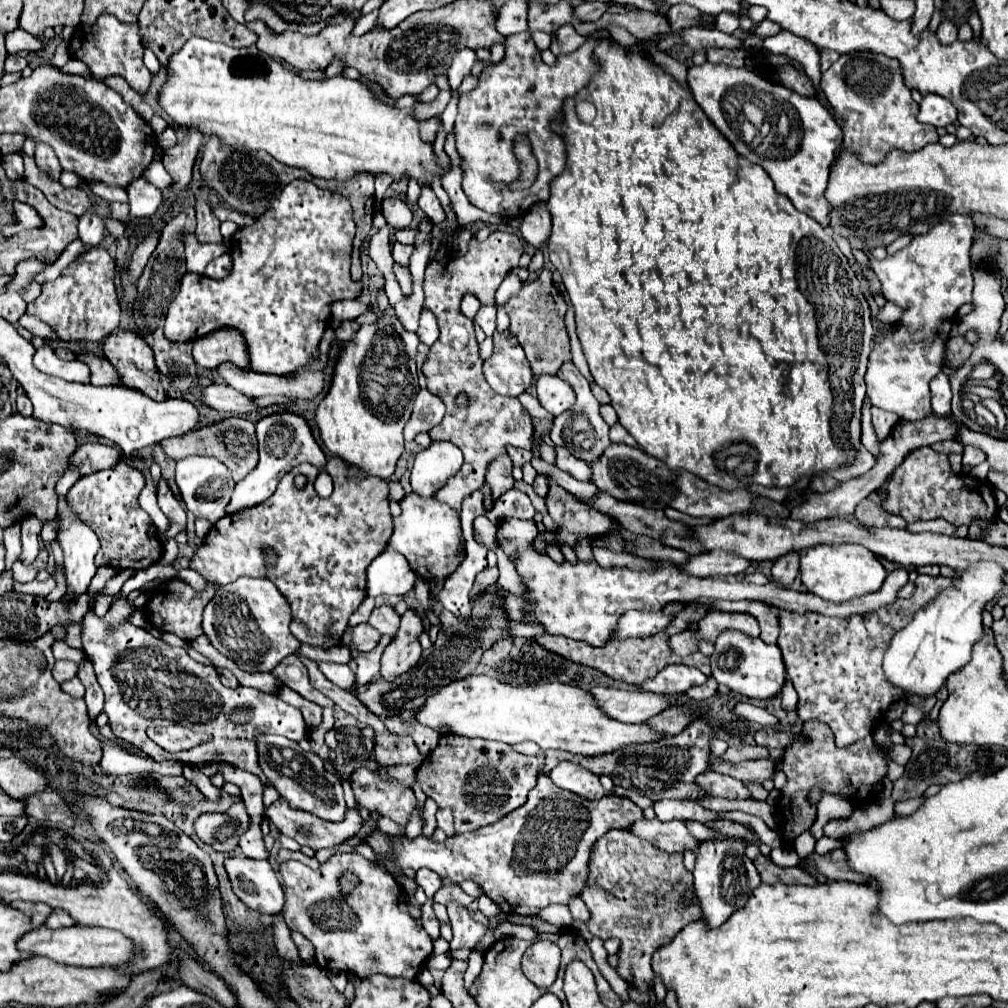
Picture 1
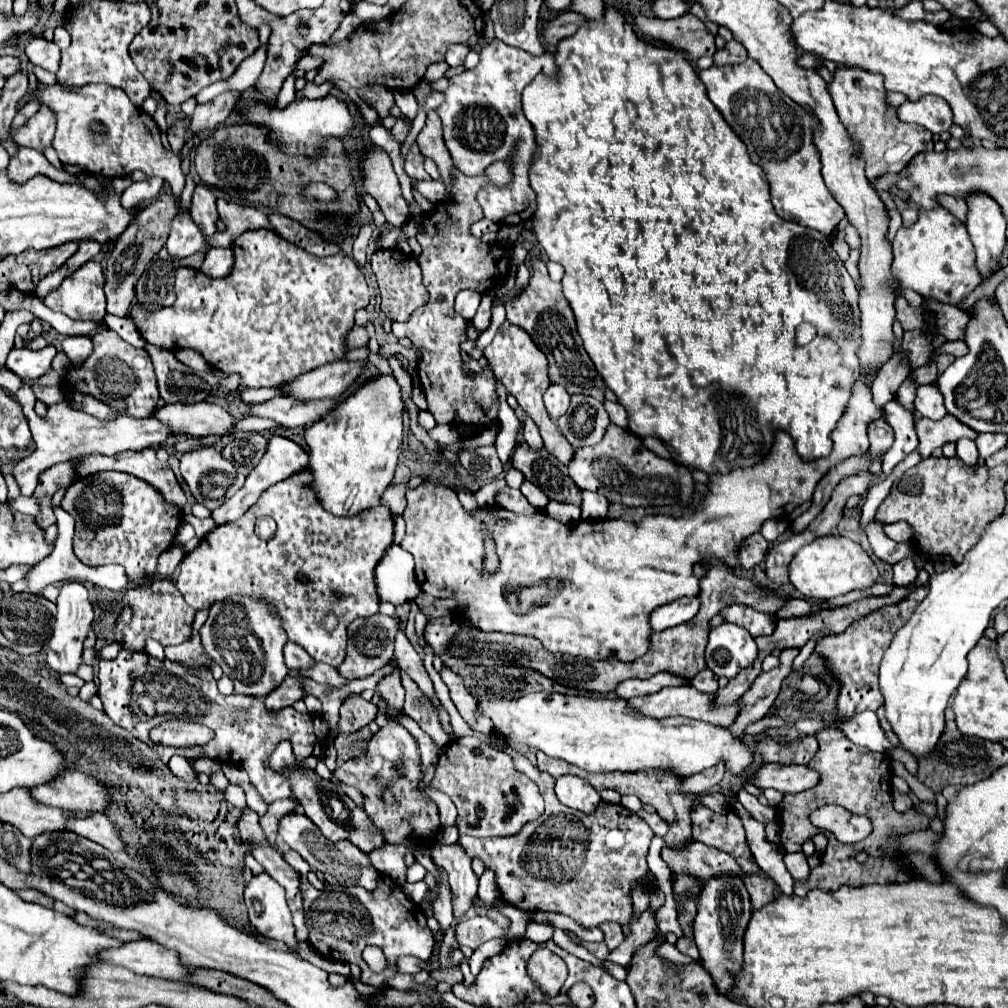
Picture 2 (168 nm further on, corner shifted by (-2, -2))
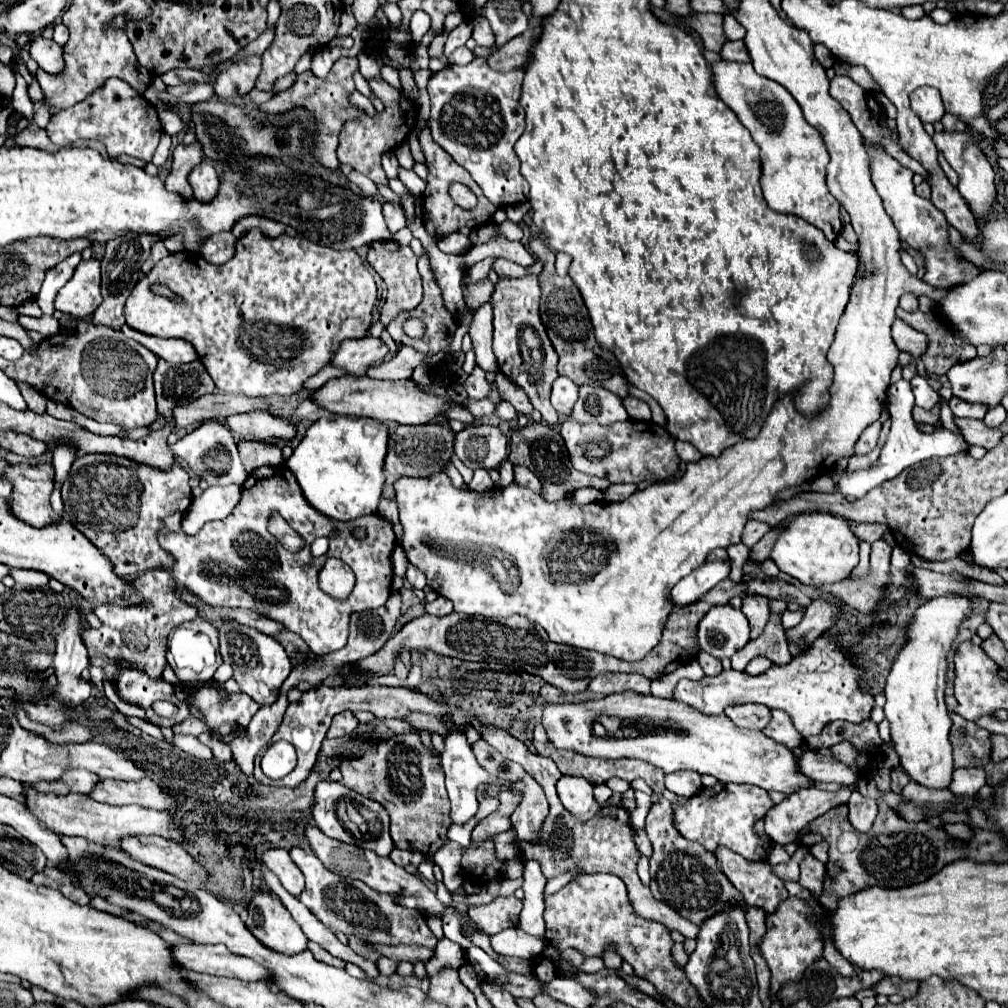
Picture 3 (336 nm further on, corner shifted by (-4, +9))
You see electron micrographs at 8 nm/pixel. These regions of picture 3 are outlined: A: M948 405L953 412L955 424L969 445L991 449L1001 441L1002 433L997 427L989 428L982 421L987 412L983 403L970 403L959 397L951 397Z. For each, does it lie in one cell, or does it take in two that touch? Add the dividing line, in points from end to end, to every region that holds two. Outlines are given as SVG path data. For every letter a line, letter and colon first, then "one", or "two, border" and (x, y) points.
A: two, border (954, 417), (979, 418), (981, 420)

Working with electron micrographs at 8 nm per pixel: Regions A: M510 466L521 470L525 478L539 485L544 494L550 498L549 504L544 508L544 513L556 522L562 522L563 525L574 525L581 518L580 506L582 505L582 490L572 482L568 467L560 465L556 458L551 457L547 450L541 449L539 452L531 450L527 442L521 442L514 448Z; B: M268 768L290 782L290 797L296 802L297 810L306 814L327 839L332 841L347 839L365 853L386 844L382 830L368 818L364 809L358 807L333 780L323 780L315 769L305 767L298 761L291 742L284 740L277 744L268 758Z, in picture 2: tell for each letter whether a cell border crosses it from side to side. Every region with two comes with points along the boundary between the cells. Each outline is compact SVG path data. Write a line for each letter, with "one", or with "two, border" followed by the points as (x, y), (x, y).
A: two, border (550, 501), (573, 503), (579, 507)
B: one

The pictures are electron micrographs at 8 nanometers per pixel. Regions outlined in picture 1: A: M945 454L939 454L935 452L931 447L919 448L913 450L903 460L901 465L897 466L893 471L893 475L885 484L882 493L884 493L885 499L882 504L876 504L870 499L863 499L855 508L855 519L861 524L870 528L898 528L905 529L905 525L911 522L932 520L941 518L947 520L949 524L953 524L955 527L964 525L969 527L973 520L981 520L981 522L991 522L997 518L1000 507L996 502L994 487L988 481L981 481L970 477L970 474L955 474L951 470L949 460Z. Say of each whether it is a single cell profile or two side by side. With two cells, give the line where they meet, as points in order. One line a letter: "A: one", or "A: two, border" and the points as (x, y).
A: two, border (880, 504), (885, 510), (899, 515), (907, 522)

